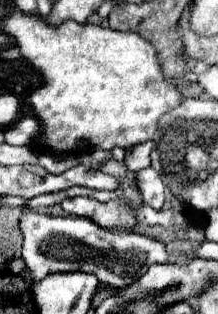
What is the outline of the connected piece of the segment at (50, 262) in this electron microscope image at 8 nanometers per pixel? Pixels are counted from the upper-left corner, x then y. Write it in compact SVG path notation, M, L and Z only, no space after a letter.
M25 210L19 228L23 232L21 256L27 262L33 282L53 272L87 272L95 274L107 286L123 288L137 282L151 264L163 264L169 258L161 240L137 232L107 232L87 218L49 216L37 210Z

